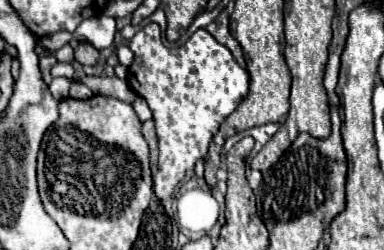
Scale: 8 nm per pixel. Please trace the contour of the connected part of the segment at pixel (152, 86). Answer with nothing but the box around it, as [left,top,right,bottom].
[128,22,250,200]

